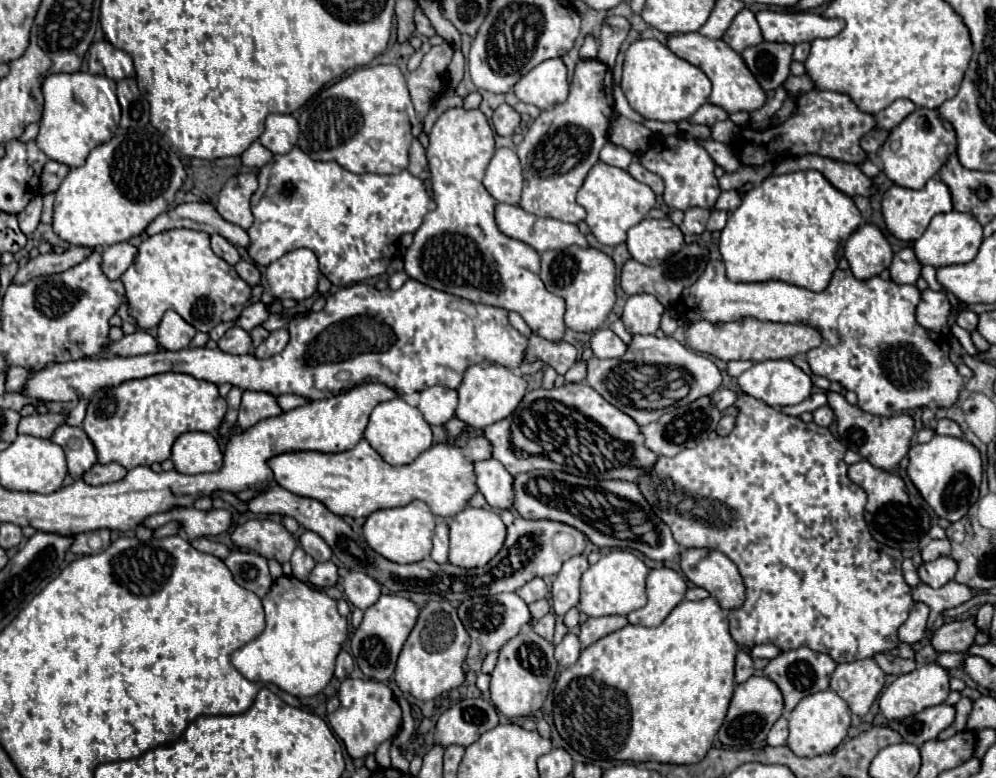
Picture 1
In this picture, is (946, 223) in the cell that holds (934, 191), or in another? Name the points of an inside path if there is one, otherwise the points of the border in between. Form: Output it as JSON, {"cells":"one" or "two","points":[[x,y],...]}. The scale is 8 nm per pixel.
{"cells":"two","points":[[911,244],[914,244],[923,236],[931,220],[937,214],[951,212],[954,209]]}

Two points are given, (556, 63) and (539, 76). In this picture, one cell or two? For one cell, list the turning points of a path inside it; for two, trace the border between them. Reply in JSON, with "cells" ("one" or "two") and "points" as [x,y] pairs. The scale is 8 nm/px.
{"cells":"one","points":[[547,69]]}

